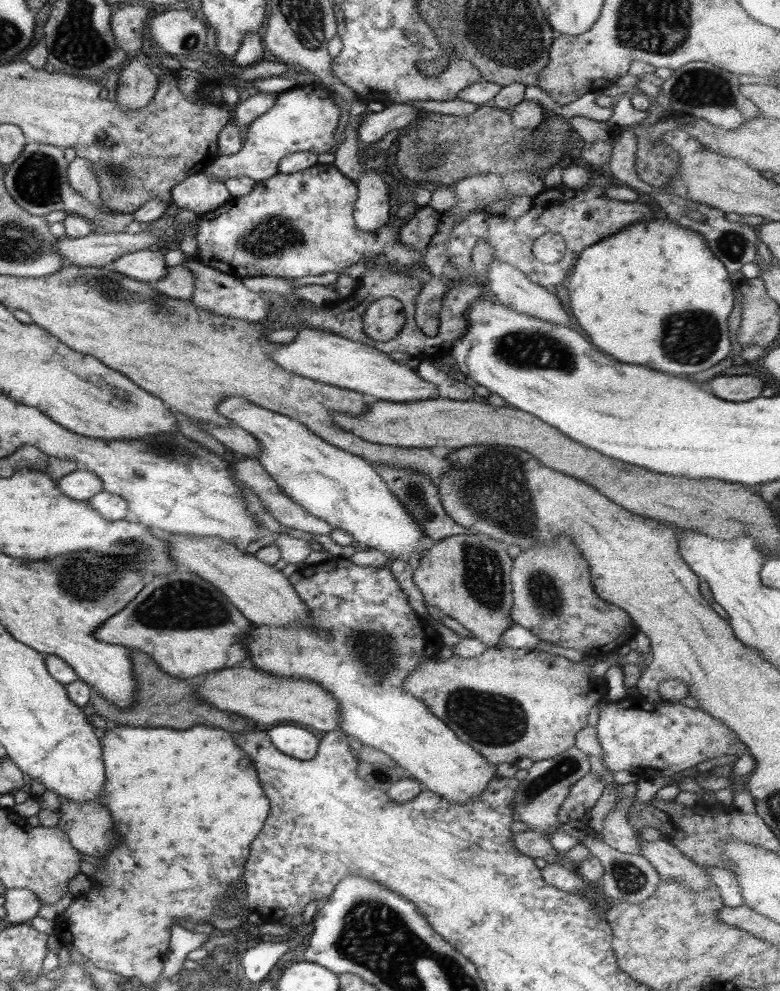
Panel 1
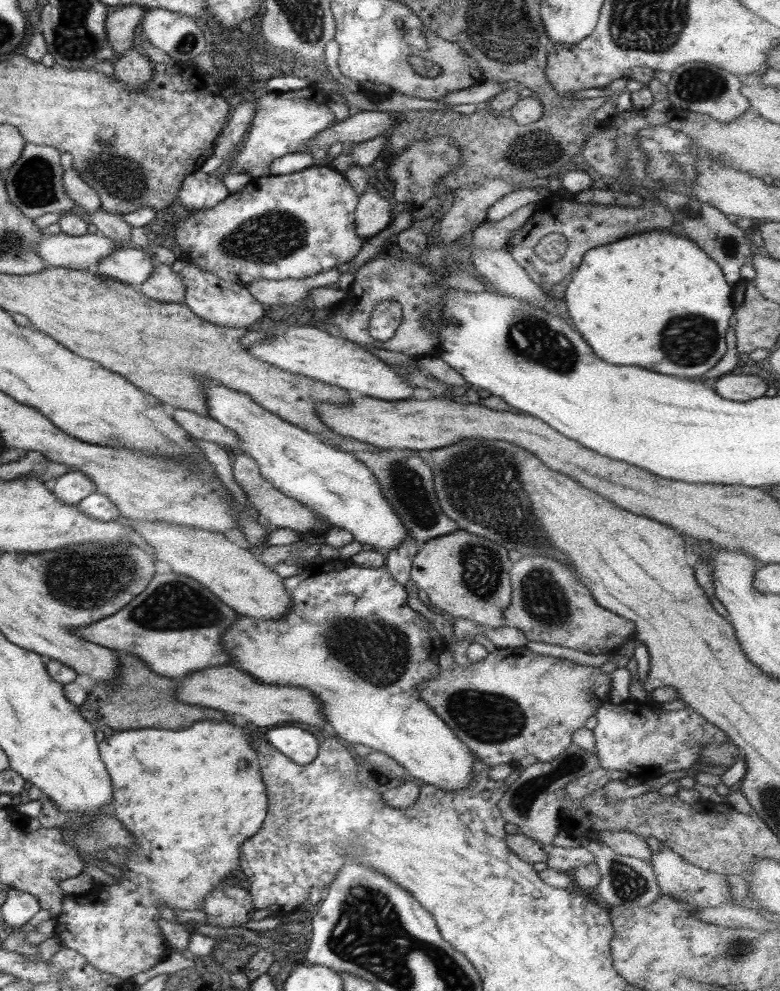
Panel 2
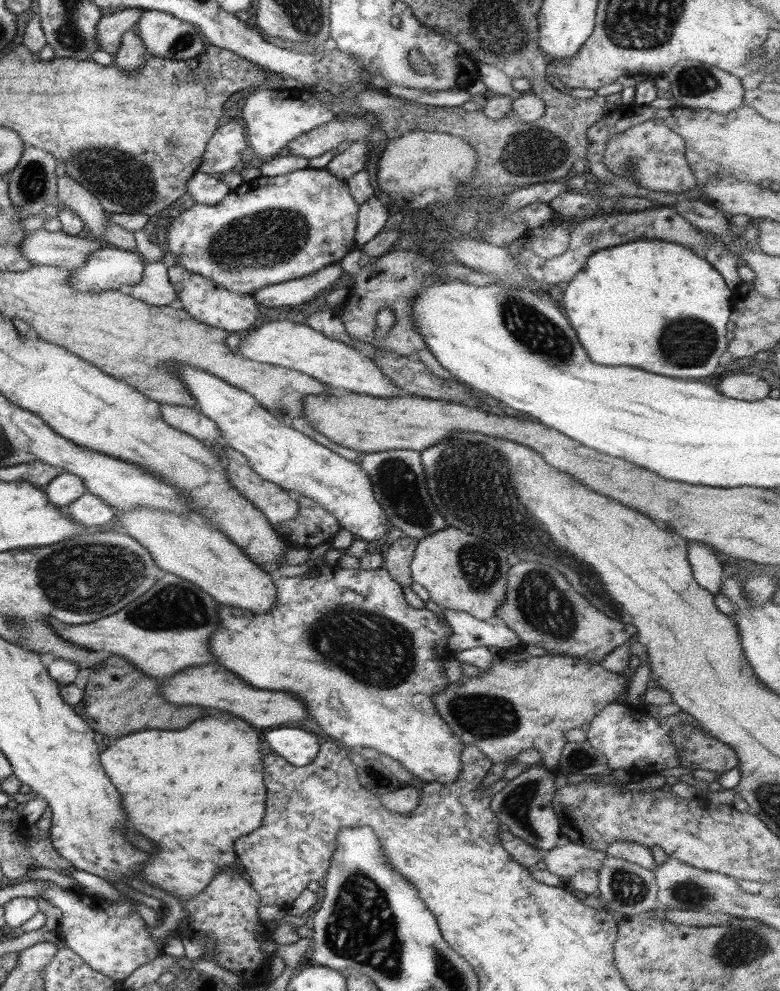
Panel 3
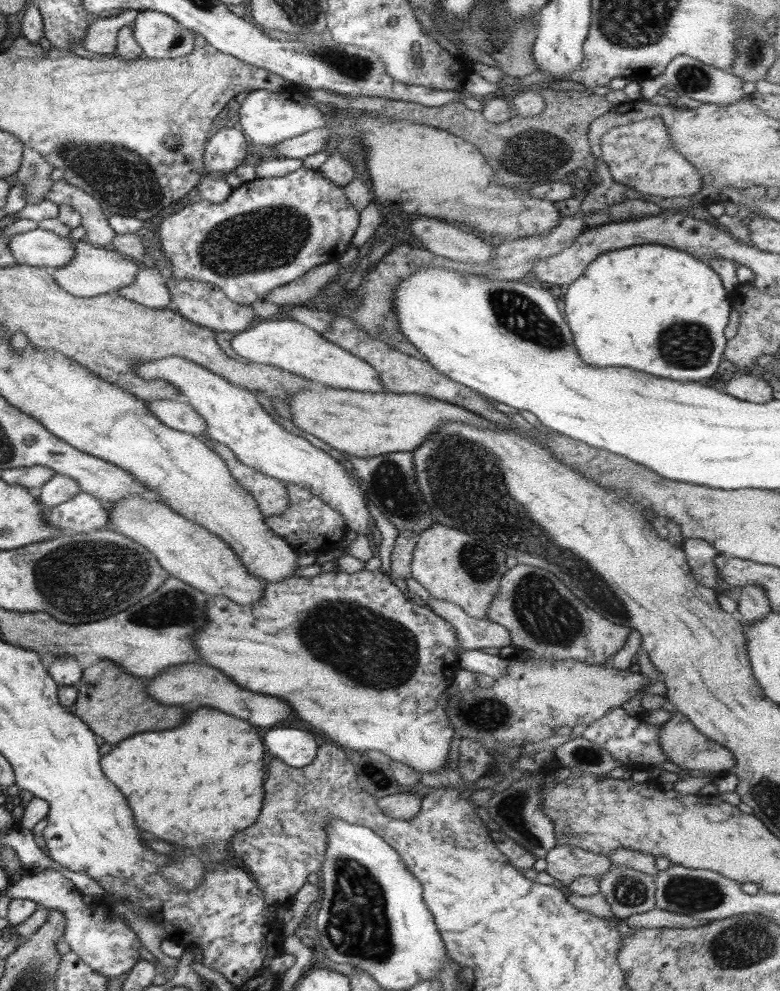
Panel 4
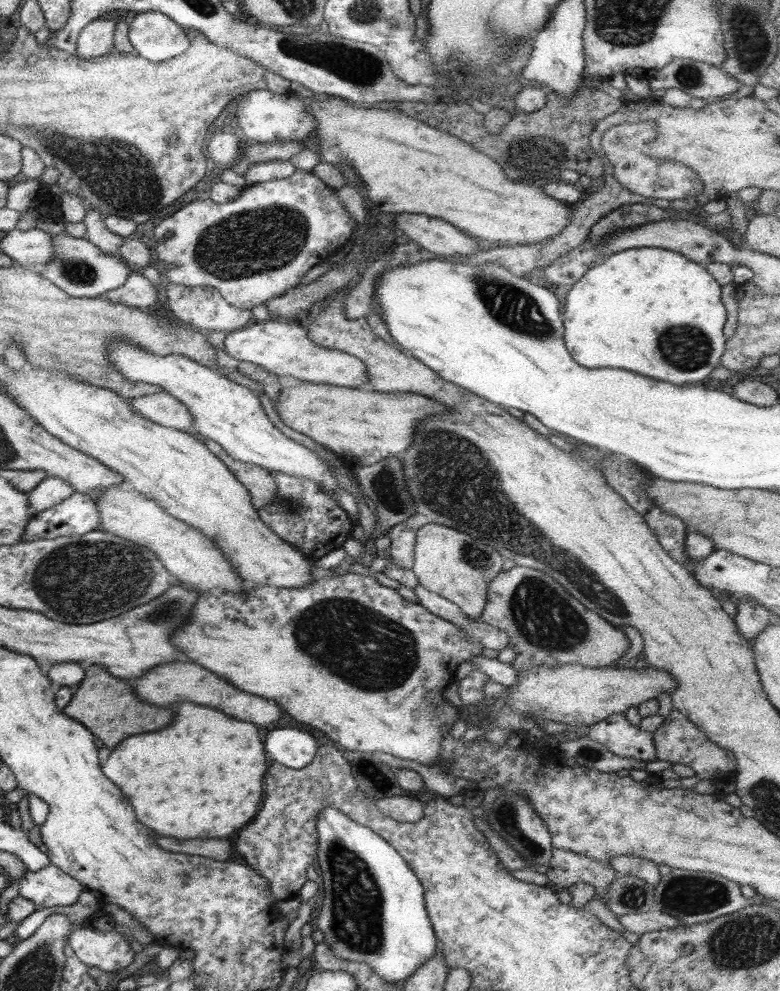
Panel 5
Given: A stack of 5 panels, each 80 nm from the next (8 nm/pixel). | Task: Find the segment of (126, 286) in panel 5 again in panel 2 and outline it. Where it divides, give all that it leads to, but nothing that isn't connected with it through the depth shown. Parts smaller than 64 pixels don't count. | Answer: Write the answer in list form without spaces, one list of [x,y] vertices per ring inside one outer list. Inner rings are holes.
[[[157,261],[148,280],[137,285],[136,289],[152,300],[185,302],[185,286],[181,276],[178,276],[170,265]]]

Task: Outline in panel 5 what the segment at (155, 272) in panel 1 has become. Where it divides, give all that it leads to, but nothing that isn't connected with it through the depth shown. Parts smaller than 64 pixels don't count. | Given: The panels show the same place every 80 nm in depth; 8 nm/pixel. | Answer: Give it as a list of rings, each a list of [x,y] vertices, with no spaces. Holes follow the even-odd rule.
[[[67,233],[52,235],[53,252],[55,255],[51,261],[48,261],[44,266],[39,267],[41,275],[53,282],[54,285],[62,289],[66,294],[76,298],[96,298],[102,296],[105,292],[114,290],[122,286],[126,279],[136,271],[132,266],[128,265],[121,257],[110,255],[102,252],[97,246],[91,244],[83,238],[72,238]]]

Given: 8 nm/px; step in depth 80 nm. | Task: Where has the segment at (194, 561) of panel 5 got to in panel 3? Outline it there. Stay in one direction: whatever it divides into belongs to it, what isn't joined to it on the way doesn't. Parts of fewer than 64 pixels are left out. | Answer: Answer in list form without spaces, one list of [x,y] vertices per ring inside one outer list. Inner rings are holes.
[[[146,507],[134,508],[130,512],[119,512],[116,519],[120,520],[122,528],[127,530],[126,534],[129,537],[134,538],[144,548],[147,548],[160,569],[193,583],[212,598],[216,598],[218,602],[226,602],[230,606],[238,606],[238,608],[252,610],[255,613],[270,610],[270,607],[274,606],[277,599],[276,576],[266,572],[260,564],[250,560],[238,545],[234,544],[218,529],[195,520],[186,520],[180,516],[166,514],[162,510],[148,510]]]

